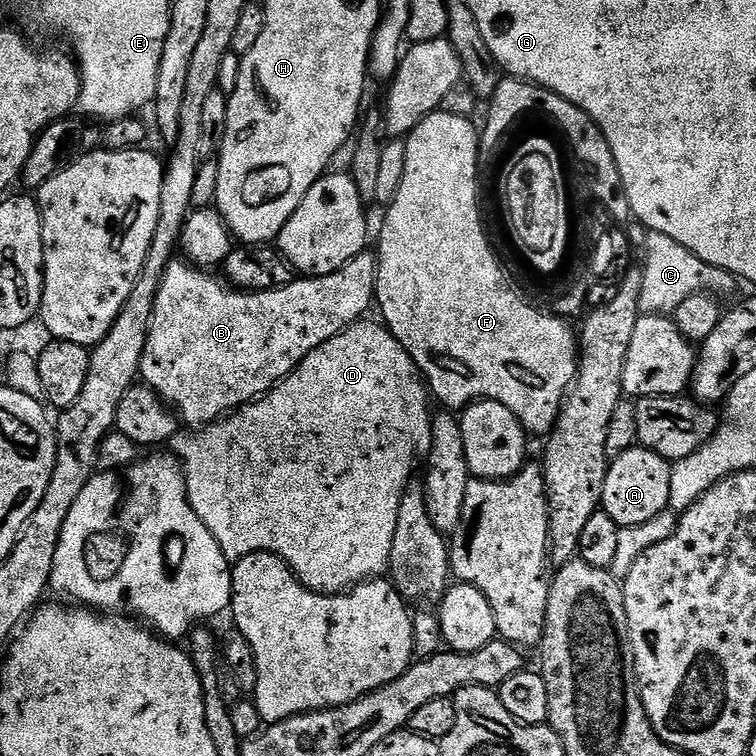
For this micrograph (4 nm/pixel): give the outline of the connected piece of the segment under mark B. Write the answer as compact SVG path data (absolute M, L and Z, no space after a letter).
M359 252L334 274L298 278L282 290L269 292L242 292L211 271L173 259L158 286L158 298L154 298L139 379L160 395L185 425L214 424L242 405L251 404L285 380L306 354L369 315L368 307L373 307L376 298L376 256L370 253Z

